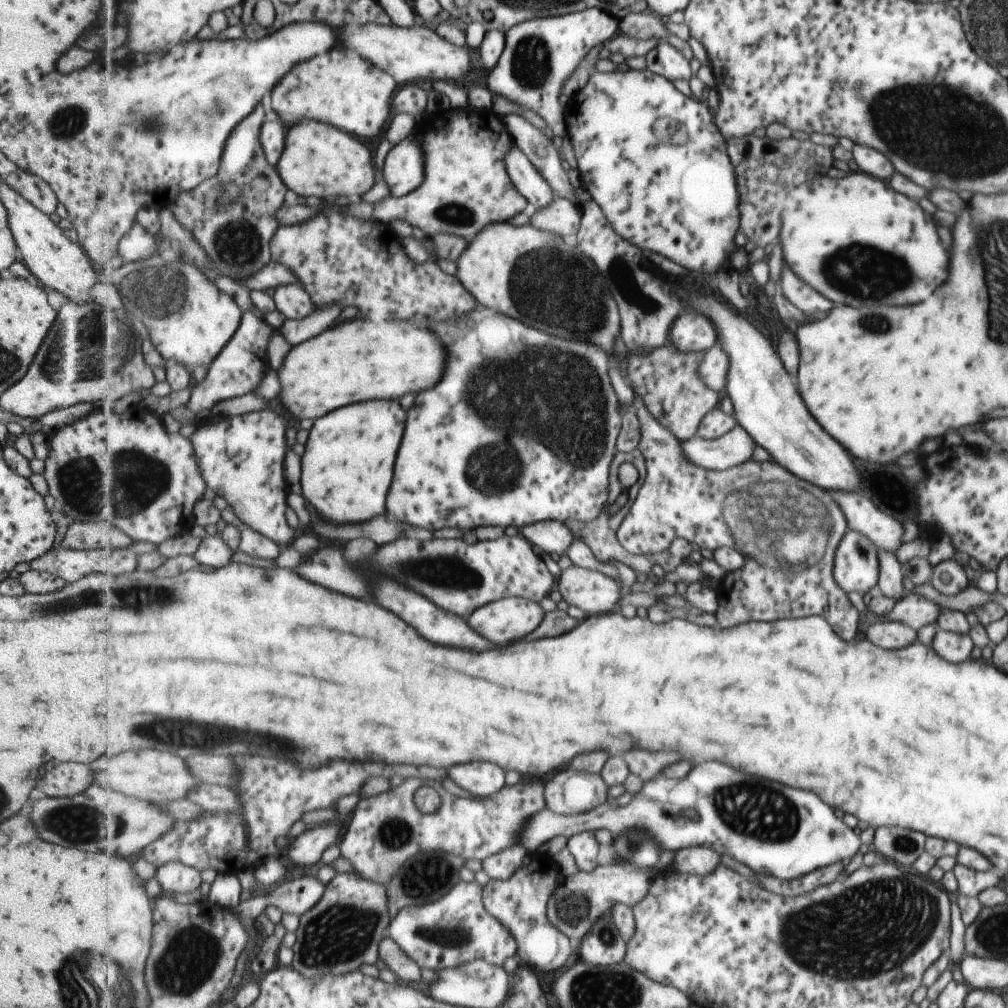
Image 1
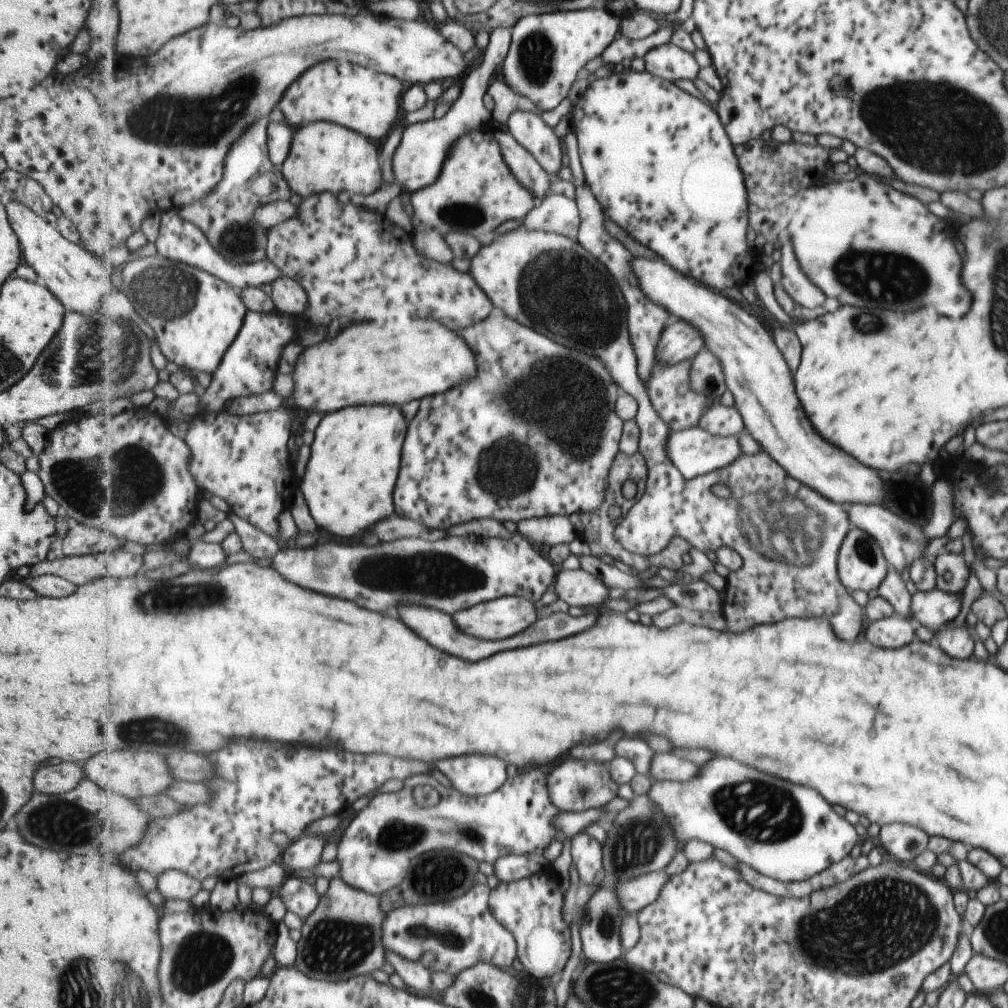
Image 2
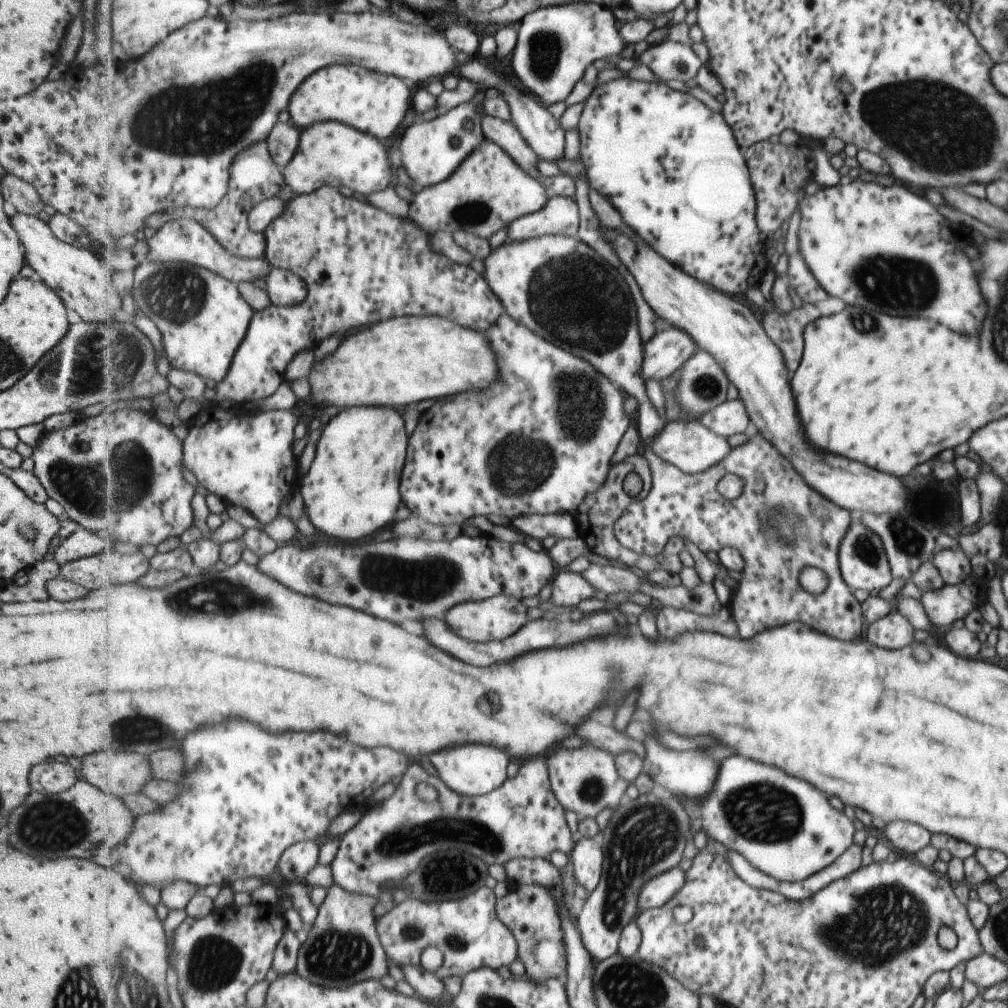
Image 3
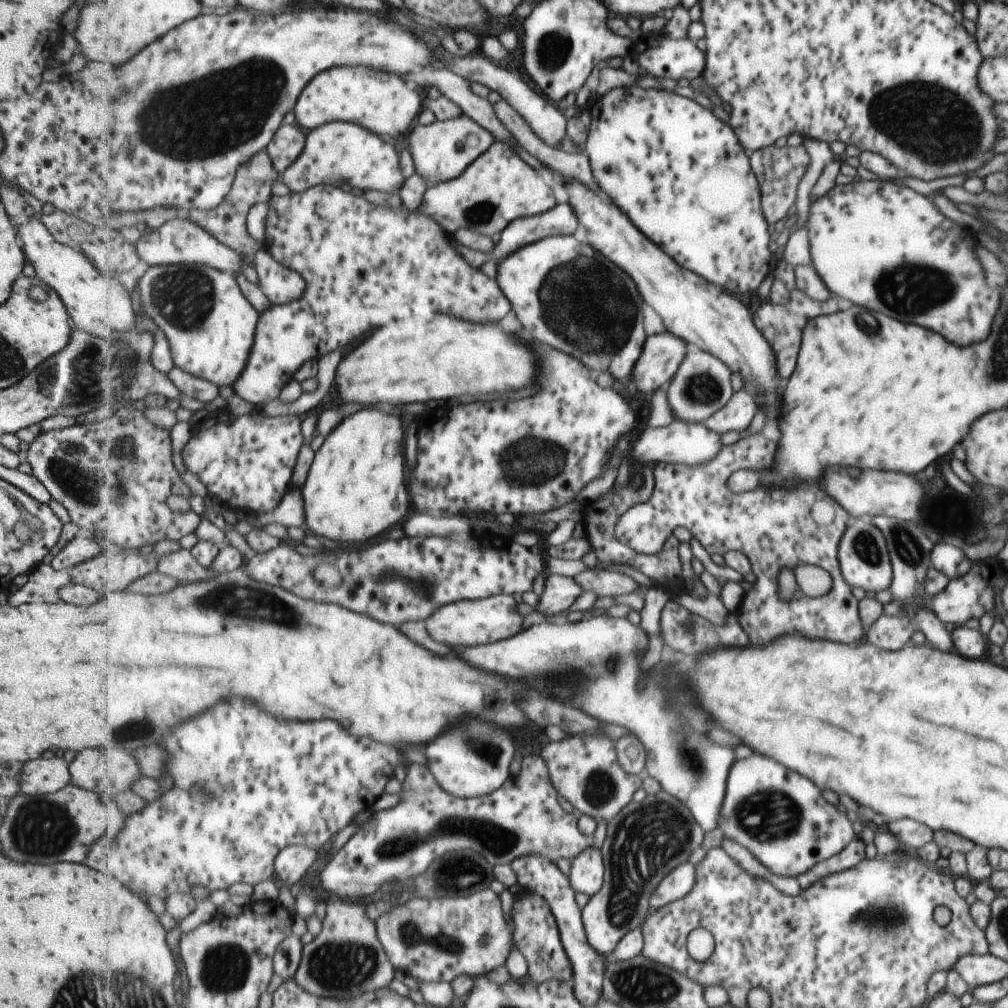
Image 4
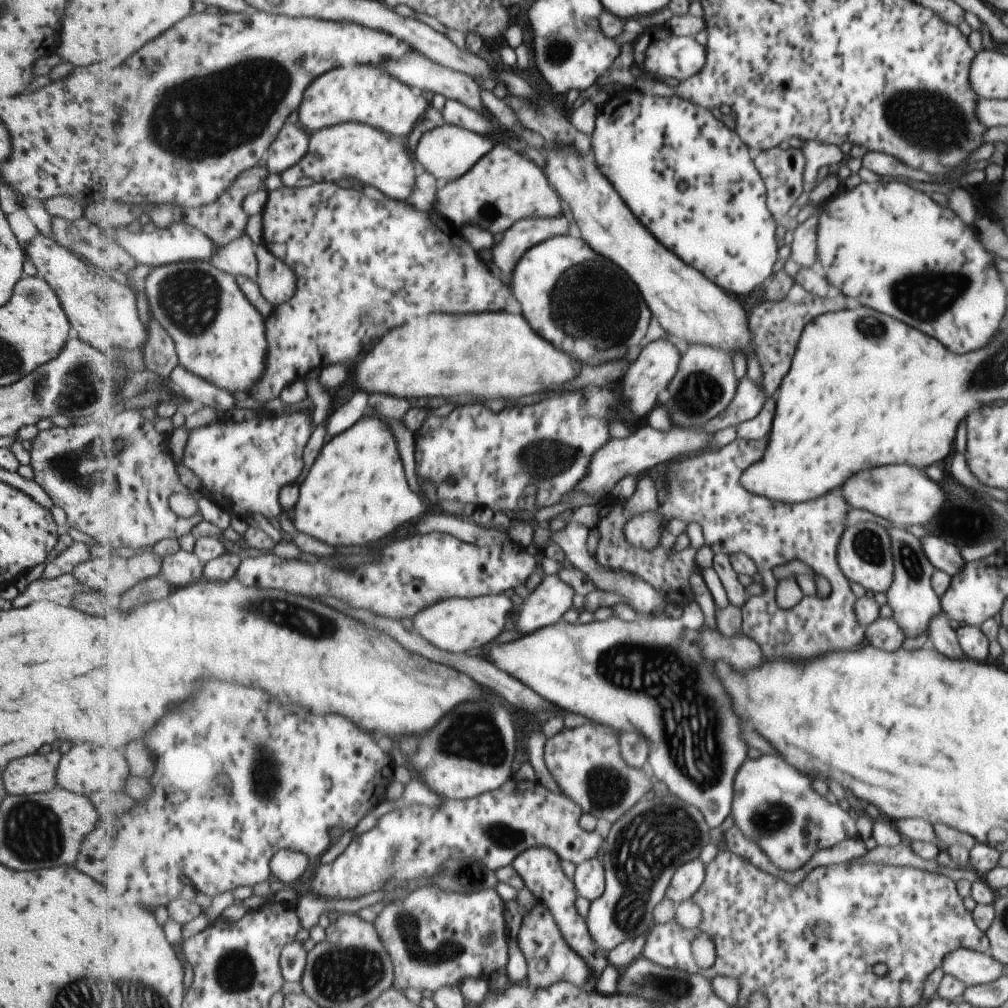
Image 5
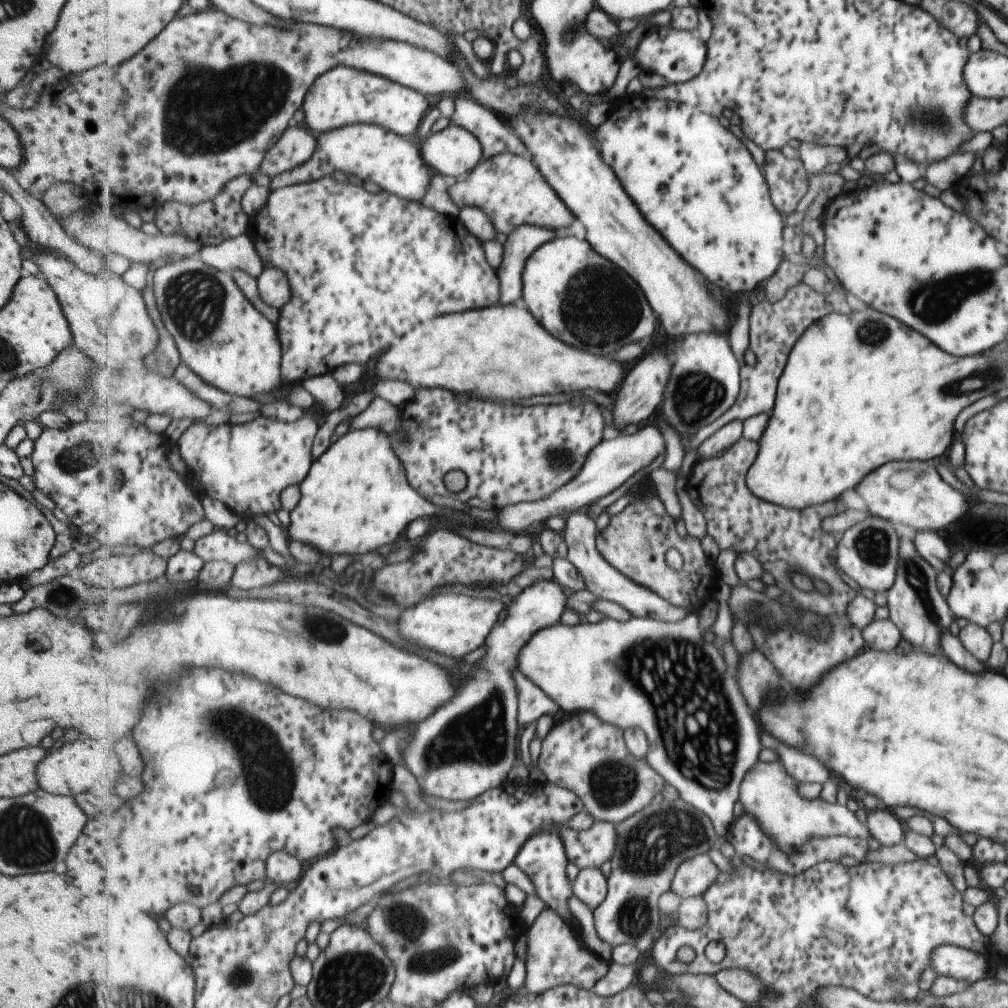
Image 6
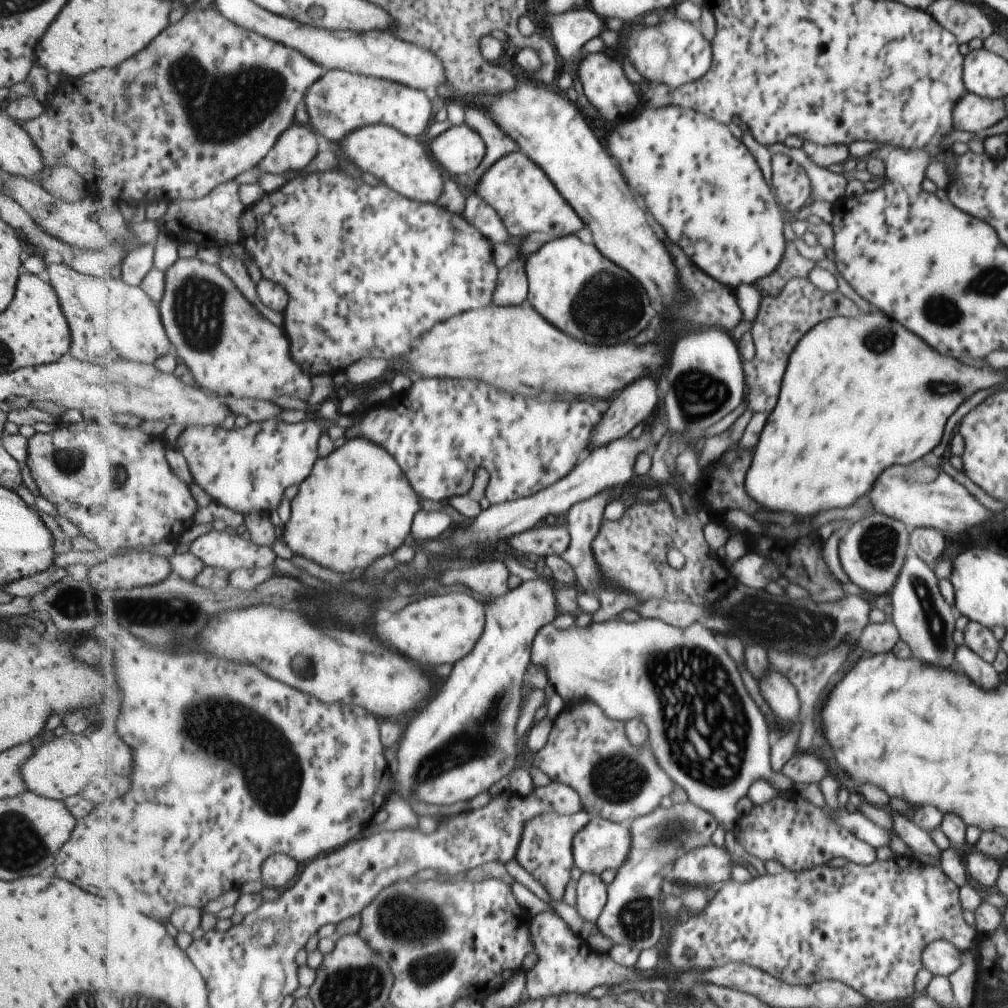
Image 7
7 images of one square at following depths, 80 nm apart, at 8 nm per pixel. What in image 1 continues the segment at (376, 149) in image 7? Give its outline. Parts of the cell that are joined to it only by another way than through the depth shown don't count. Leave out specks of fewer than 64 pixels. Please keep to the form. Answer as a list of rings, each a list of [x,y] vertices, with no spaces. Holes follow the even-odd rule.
[[[315,120],[301,121],[289,130],[287,146],[276,169],[289,190],[299,196],[317,196],[330,202],[343,196],[343,192],[345,196],[363,196],[377,180],[371,150],[363,142],[336,126]]]

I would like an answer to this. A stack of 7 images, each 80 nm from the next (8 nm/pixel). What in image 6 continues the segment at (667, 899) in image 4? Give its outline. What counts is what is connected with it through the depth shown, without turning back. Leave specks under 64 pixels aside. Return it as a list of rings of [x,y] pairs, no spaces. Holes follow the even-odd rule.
[[[707,854],[689,858],[677,870],[671,894],[675,894],[680,901],[693,896],[701,896],[717,882],[719,874],[721,870]]]

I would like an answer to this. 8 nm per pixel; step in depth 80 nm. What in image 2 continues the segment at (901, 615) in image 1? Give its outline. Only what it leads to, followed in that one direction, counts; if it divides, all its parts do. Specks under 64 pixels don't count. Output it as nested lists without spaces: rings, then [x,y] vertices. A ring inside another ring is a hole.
[[[933,588],[928,591],[916,591],[914,595],[910,595],[910,618],[911,618],[911,624],[913,624],[914,627],[921,626],[930,629],[932,632],[937,631],[939,628],[945,627],[945,624],[953,620],[955,616],[957,616],[957,613],[959,612],[960,602],[958,602],[955,599],[956,594],[961,593],[944,593],[943,591],[940,591],[937,588]]]

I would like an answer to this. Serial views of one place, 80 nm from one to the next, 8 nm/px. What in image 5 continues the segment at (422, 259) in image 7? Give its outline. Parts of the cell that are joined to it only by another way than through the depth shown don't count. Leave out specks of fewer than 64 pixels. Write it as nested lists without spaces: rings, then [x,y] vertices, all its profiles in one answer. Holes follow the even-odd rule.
[[[287,124],[278,134],[273,145],[265,158],[265,166],[281,176],[286,170],[298,165],[303,160],[303,156],[309,150],[309,134],[297,126],[297,124]],[[315,184],[309,188],[285,187],[267,192],[267,203],[264,207],[264,226],[261,230],[261,243],[264,244],[277,258],[286,262],[298,274],[298,289],[296,295],[288,302],[283,303],[273,311],[273,316],[267,320],[267,338],[269,338],[269,354],[267,354],[267,370],[258,380],[259,384],[250,390],[249,397],[257,402],[269,402],[275,398],[281,398],[283,388],[303,380],[313,368],[317,366],[329,366],[329,364],[345,364],[353,362],[373,346],[375,340],[379,340],[387,330],[395,326],[407,324],[411,318],[421,314],[433,314],[433,312],[451,312],[451,314],[471,314],[471,312],[499,312],[509,306],[512,290],[510,286],[495,278],[488,270],[487,262],[481,258],[474,247],[464,241],[462,230],[455,230],[453,224],[443,216],[430,211],[420,211],[409,202],[397,202],[391,198],[385,198],[383,202],[371,200],[361,190],[355,188],[341,188],[337,184]]]

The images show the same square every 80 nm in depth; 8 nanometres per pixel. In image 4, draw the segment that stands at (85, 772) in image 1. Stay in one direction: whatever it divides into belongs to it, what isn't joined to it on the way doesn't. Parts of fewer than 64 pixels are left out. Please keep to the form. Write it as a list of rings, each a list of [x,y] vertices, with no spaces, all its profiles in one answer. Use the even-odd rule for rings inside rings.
[[[61,758],[27,762],[21,772],[21,794],[52,793],[70,784],[67,764]]]

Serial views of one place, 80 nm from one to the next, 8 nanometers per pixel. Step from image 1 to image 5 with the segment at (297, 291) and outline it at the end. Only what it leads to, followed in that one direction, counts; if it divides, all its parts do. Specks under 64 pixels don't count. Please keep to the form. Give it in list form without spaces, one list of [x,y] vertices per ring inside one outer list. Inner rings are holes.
[[[264,244],[256,248],[259,278],[263,296],[275,308],[288,303],[298,289],[298,274],[280,258],[277,258]]]

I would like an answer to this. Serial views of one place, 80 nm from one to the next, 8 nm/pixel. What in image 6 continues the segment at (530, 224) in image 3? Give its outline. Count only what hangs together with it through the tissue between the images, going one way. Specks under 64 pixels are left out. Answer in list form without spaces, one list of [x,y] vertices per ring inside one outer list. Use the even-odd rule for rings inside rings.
[[[519,226],[514,233],[507,236],[503,248],[502,263],[497,269],[501,281],[502,294],[500,304],[509,305],[523,297],[523,272],[527,260],[547,242],[556,239],[556,232],[541,226]]]

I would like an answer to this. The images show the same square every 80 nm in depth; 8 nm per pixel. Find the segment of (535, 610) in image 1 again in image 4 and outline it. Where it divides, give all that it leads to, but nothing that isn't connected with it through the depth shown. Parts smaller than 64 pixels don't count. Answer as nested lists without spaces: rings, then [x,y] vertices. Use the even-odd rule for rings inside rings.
[[[501,593],[484,599],[467,599],[441,607],[427,620],[427,628],[437,642],[443,644],[489,644],[514,637],[522,631],[523,618],[519,614],[517,600],[512,595]]]

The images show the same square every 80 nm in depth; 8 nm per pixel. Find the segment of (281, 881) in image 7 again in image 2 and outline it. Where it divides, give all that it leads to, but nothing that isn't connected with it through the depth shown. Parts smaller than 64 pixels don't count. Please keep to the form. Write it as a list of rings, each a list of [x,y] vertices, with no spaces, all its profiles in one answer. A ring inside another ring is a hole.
[[[303,836],[289,843],[281,862],[290,874],[299,874],[317,868],[321,863],[321,854],[327,846],[327,840],[321,836]]]

